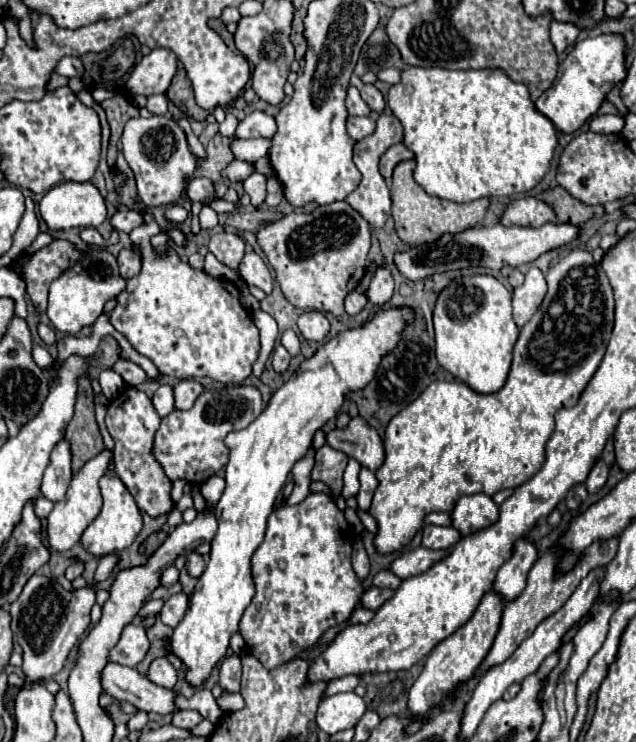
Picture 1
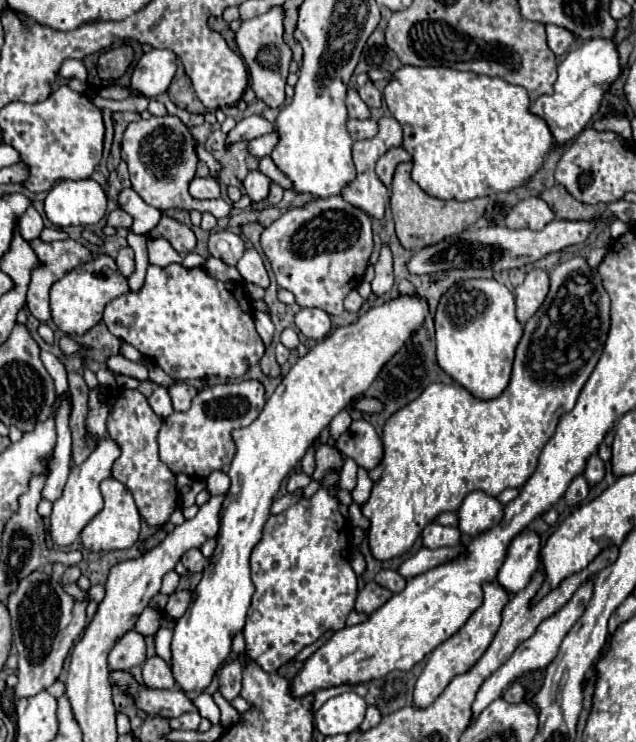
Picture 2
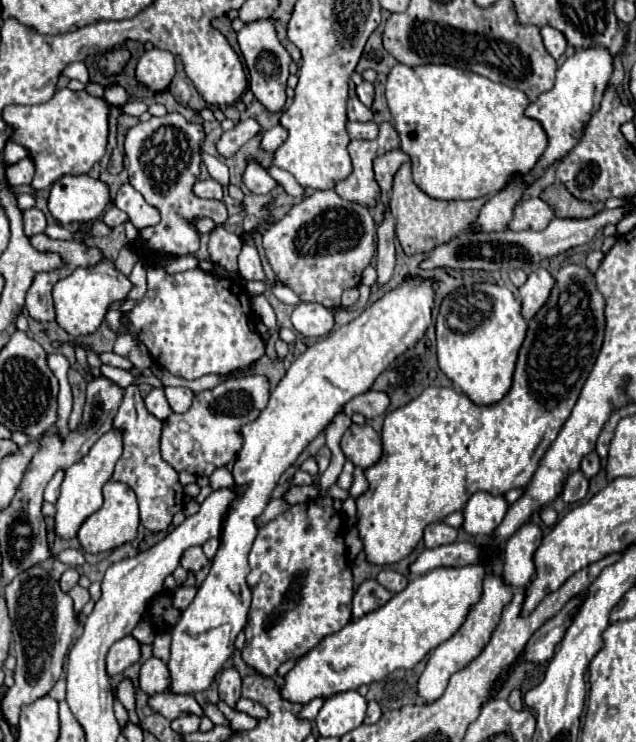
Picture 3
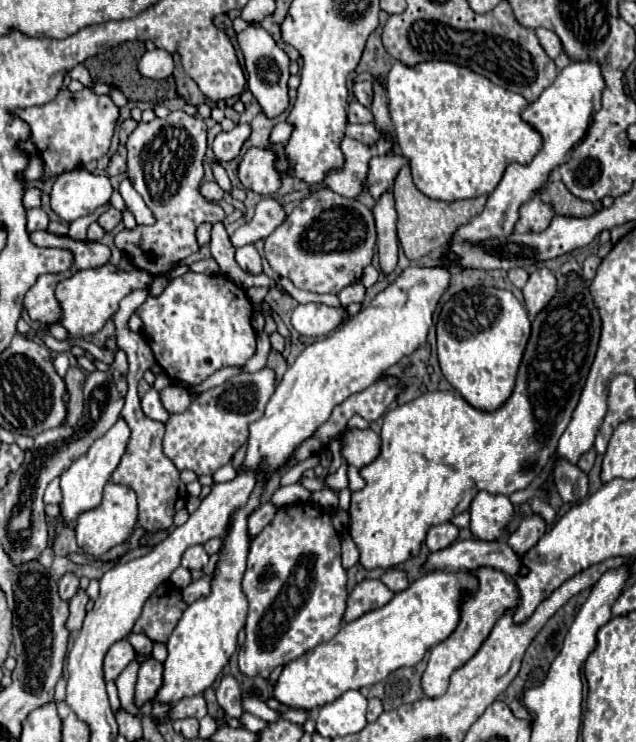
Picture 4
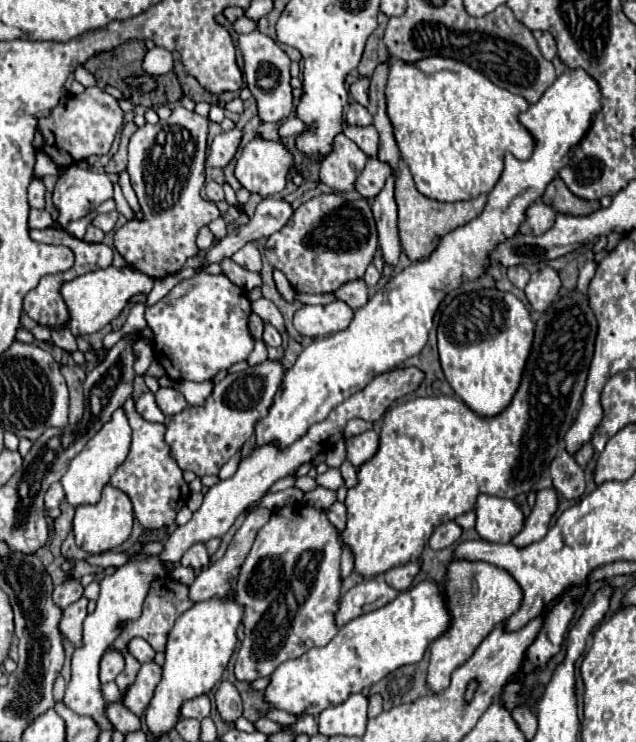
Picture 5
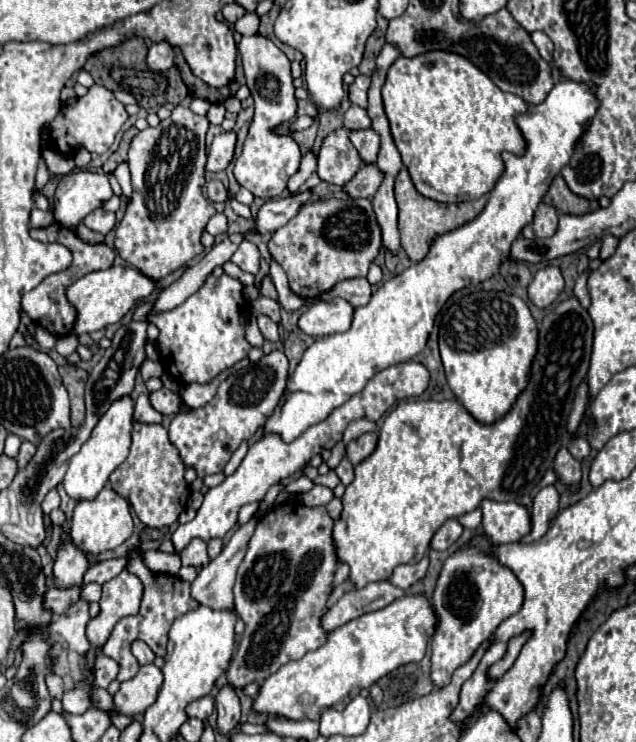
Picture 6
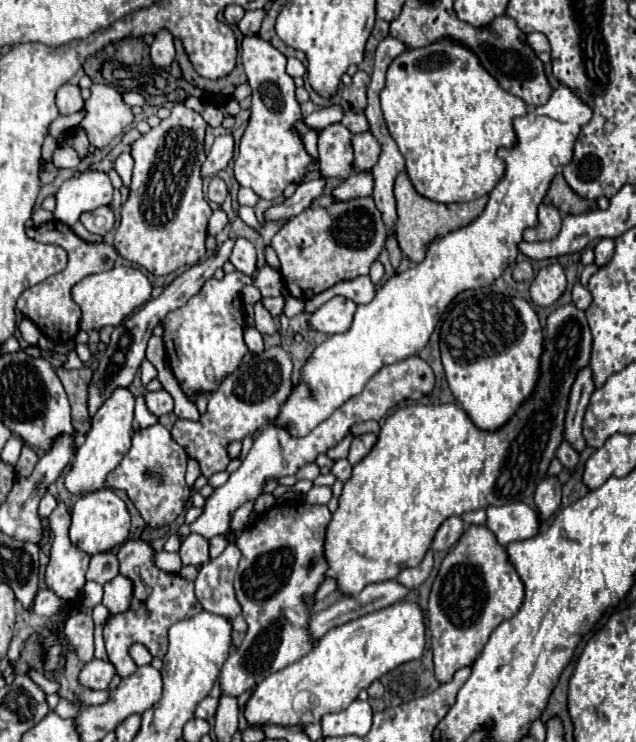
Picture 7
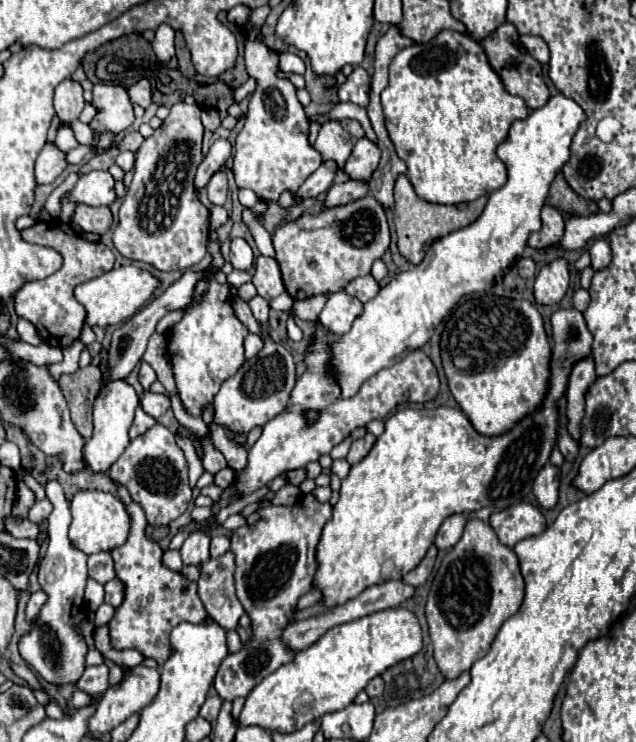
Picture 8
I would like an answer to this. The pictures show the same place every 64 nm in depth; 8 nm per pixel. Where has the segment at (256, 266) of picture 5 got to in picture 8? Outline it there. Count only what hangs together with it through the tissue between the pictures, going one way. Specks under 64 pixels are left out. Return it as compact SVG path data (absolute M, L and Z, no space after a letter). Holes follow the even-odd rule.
M234 238L230 246L230 262L236 270L248 272L254 266L254 252L244 238Z

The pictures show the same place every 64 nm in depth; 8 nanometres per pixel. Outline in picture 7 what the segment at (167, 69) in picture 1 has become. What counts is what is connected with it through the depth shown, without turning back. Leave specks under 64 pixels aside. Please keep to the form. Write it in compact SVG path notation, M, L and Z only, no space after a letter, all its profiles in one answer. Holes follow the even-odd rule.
M162 30L156 34L152 46L150 46L150 60L158 68L168 68L174 60L174 40L168 30Z

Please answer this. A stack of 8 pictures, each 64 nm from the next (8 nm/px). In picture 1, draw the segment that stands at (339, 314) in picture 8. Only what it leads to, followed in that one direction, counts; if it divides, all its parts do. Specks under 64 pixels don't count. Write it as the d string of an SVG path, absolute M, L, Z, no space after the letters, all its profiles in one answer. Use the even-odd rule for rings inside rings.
M304 312L300 318L298 318L298 328L302 332L302 336L306 340L312 340L312 342L320 342L328 336L328 330L330 330L330 322L326 320L326 316L322 312Z

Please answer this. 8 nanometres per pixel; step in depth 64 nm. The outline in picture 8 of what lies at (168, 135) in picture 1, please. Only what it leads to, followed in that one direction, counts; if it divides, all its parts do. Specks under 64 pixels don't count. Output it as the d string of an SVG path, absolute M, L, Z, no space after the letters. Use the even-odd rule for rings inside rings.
M178 102L170 108L170 116L150 138L144 138L136 150L134 178L120 206L120 222L114 230L116 250L130 260L146 262L160 272L184 270L198 264L208 244L208 208L200 202L194 186L194 174L202 156L200 108Z

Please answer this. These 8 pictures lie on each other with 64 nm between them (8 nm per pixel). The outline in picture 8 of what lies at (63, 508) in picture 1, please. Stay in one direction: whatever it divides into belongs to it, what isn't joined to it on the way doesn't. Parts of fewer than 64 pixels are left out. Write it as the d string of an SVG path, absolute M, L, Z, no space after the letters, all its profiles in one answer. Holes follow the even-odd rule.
M124 380L112 382L100 392L100 396L94 402L94 432L84 442L84 448L82 448L82 460L90 474L106 474L108 468L128 448L128 444L130 444L128 430L134 420L136 406L138 406L138 396L136 396L134 388Z

